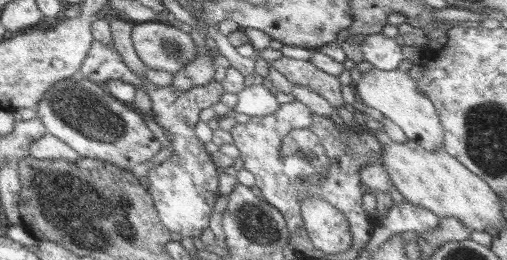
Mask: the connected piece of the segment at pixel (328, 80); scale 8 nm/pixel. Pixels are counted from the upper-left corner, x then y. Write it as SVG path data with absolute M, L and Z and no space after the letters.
M283 55L269 63L289 80L289 84L309 88L311 92L329 101L333 108L340 107L344 103L338 78L320 70L310 60L297 60Z

